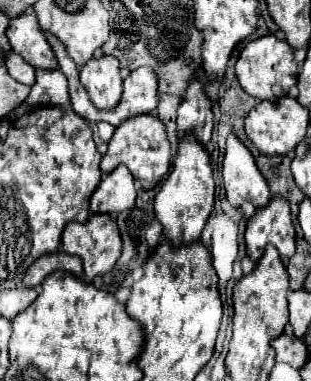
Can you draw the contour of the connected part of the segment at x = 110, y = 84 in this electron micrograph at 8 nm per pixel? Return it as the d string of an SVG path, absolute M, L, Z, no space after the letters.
M111 55L93 57L81 67L81 85L97 109L115 109L115 105L119 105L121 83L119 61Z

